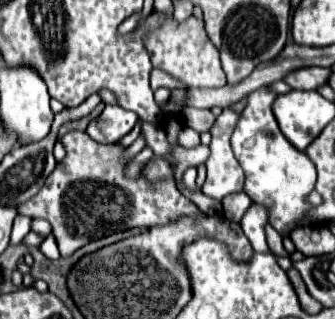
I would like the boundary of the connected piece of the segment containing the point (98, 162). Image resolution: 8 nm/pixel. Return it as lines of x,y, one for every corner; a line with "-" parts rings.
74,130
62,136
62,144
66,148
66,158
56,164
42,190
18,206
18,214
44,218
52,224
62,258
68,258
88,242
100,240
114,232
132,228
146,230
176,222
182,216
202,214
196,204
178,192
174,178
150,182
142,172
138,178
128,178
124,170
134,158
128,158
126,148
118,142
98,144
86,132

